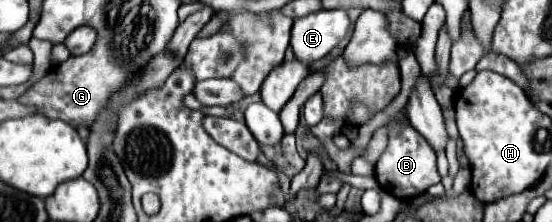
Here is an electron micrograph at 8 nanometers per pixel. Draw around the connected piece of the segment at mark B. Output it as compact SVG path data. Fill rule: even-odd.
M398 115L394 121L388 123L390 131L388 131L388 147L386 151L380 155L378 165L376 165L376 179L382 185L390 185L388 193L392 193L394 197L402 199L402 201L410 201L422 193L426 193L426 189L434 183L440 181L438 171L436 171L436 153L434 149L430 149L430 145L426 143L426 139L422 135L418 135L416 129L412 129L410 125L402 125L402 115Z

